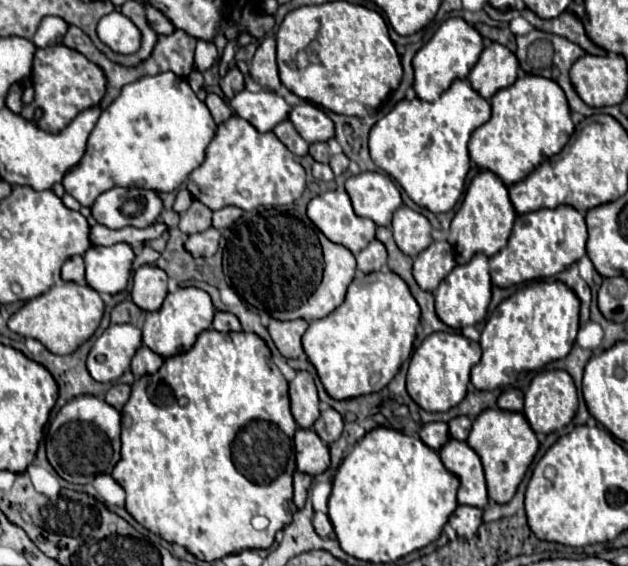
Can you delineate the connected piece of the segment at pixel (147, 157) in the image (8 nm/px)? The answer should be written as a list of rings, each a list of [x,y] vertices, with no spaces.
[[[173,72],[143,76],[127,84],[119,98],[101,112],[89,136],[85,160],[65,176],[63,186],[81,206],[91,206],[101,192],[113,186],[177,190],[189,172],[205,162],[205,150],[215,128],[209,108],[195,96],[185,78]]]

